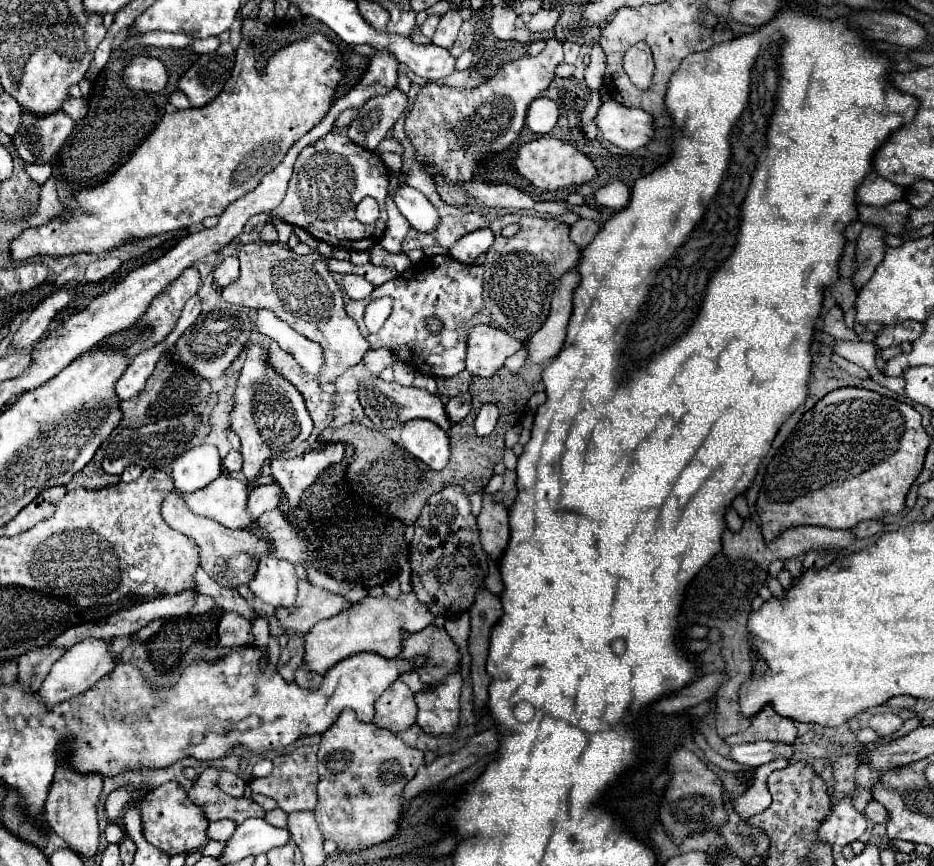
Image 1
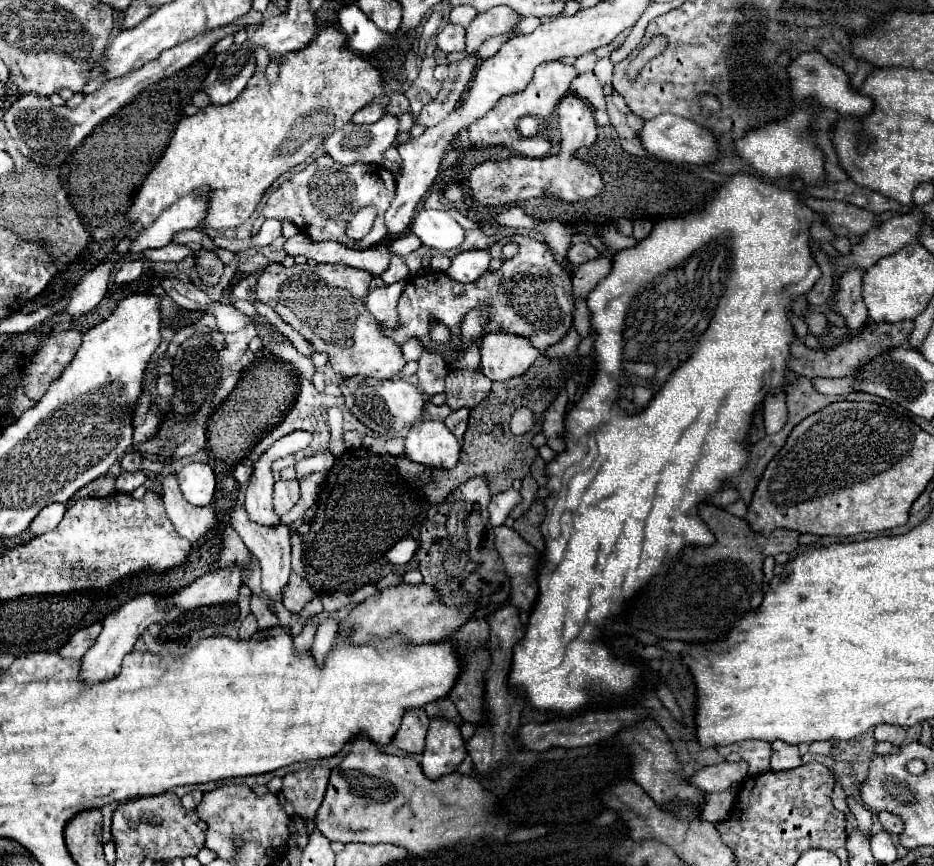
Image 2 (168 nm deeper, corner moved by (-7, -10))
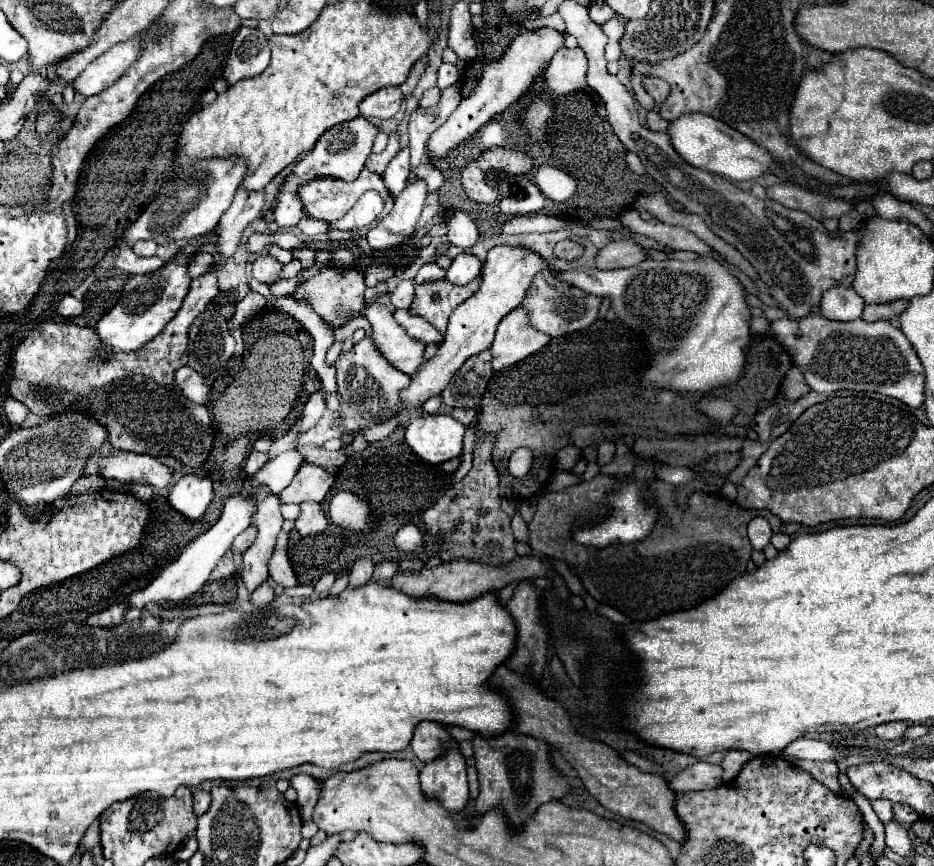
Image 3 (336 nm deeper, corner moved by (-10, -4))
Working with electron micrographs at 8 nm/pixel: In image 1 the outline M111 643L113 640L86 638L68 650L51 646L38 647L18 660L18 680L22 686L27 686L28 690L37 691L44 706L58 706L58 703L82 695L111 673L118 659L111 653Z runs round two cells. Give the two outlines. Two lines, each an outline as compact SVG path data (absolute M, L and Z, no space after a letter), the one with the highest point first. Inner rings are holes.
M86 638L66 650L63 656L52 665L47 677L42 681L41 688L37 690L44 706L58 706L58 703L64 703L67 699L82 695L85 691L94 687L97 681L111 673L111 670L116 667L118 659L116 656L113 657L114 655L111 653L111 643L113 643L113 640Z
M45 646L22 655L18 660L18 680L20 680L20 684L27 686L28 690L39 690L52 665L65 652L66 650L62 650L60 647Z

